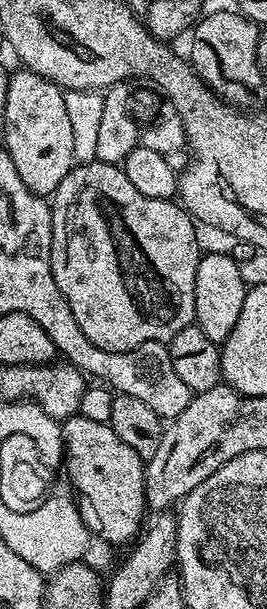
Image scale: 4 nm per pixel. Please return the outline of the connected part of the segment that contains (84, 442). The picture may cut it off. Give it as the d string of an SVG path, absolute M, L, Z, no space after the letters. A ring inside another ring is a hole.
M78 414L62 421L61 439L65 476L75 492L79 506L79 519L85 522L88 533L100 536L107 544L127 544L140 535L148 511L145 486L145 462L125 446L110 424L92 422Z

